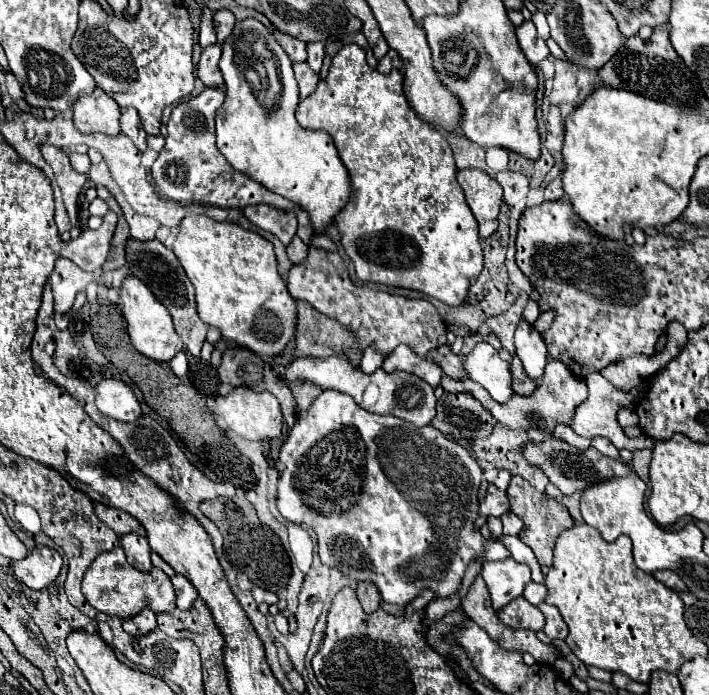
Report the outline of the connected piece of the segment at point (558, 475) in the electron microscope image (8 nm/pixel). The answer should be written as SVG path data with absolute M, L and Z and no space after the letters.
M550 435L550 439L546 441L540 441L540 443L534 443L534 441L528 441L522 445L522 457L544 471L544 475L566 495L574 495L576 491L578 493L584 493L586 489L598 485L600 481L604 479L612 479L612 477L622 477L622 475L632 475L634 469L632 465L624 463L622 459L610 459L610 457L604 457L598 449L590 447L590 449L576 449L574 445L566 443L564 439L556 439L554 435Z

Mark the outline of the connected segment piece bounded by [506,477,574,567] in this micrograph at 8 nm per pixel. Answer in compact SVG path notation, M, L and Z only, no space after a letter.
M512 477L506 493L510 497L512 513L516 513L524 521L524 529L522 529L522 533L518 537L534 551L534 555L536 555L536 559L538 559L538 563L542 567L550 567L552 561L554 561L554 541L560 537L562 531L574 527L574 521L572 521L568 509L562 503L558 503L558 501L554 501L554 499L538 493L522 477Z

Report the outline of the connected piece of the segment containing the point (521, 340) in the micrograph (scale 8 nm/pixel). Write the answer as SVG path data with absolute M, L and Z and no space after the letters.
M520 321L514 333L514 345L526 375L534 381L540 381L548 361L548 349L542 333L538 333L528 321Z

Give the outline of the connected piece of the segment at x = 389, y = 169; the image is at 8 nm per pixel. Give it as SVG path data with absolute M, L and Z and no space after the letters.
M356 43L344 45L334 55L332 65L330 65L330 71L328 71L328 77L326 77L323 83L325 85L318 85L308 99L300 101L300 105L296 109L296 119L306 129L320 129L320 131L330 133L332 139L334 139L334 145L338 149L338 155L340 155L344 167L348 169L350 183L352 183L352 193L350 193L350 199L344 205L344 209L334 217L334 227L340 233L340 241L342 241L342 247L344 247L346 255L354 263L354 269L356 269L358 279L360 281L388 285L388 287L406 287L406 289L414 289L414 291L426 293L426 295L430 295L430 297L434 297L438 301L446 301L448 305L462 305L466 301L466 297L468 297L468 289L470 289L472 281L482 271L482 259L484 259L484 255L482 255L480 239L478 239L478 221L470 213L470 207L466 205L462 187L456 181L456 165L454 165L452 149L450 149L446 137L438 129L430 127L428 123L424 123L416 115L416 111L408 103L408 99L404 95L404 89L402 89L402 73L398 69L392 69L388 75L382 75L380 71L370 69L368 63L366 63L366 53Z

